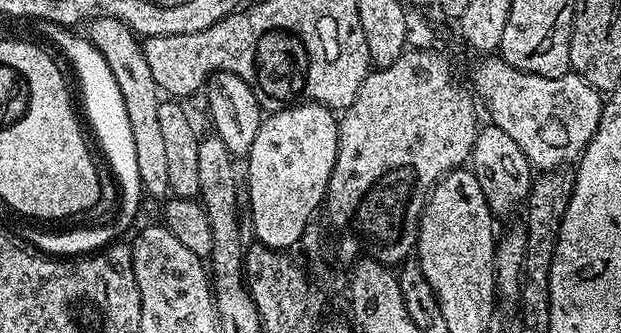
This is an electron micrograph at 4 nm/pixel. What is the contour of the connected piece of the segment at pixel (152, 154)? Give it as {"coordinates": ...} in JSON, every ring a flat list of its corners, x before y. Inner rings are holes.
{"coordinates":[[112,16,94,17,86,25,86,39,105,58,113,78,117,78,117,90,125,102,125,115,129,118,129,130,133,133,133,147,137,153,137,174,141,174,144,193,149,197,170,193,169,170,167,168,165,145,161,135,161,125,157,110,161,103,161,93,153,74,149,71,149,62,145,62,140,37,131,31,128,24,122,24],[88,27,88,28,87,28]]}

